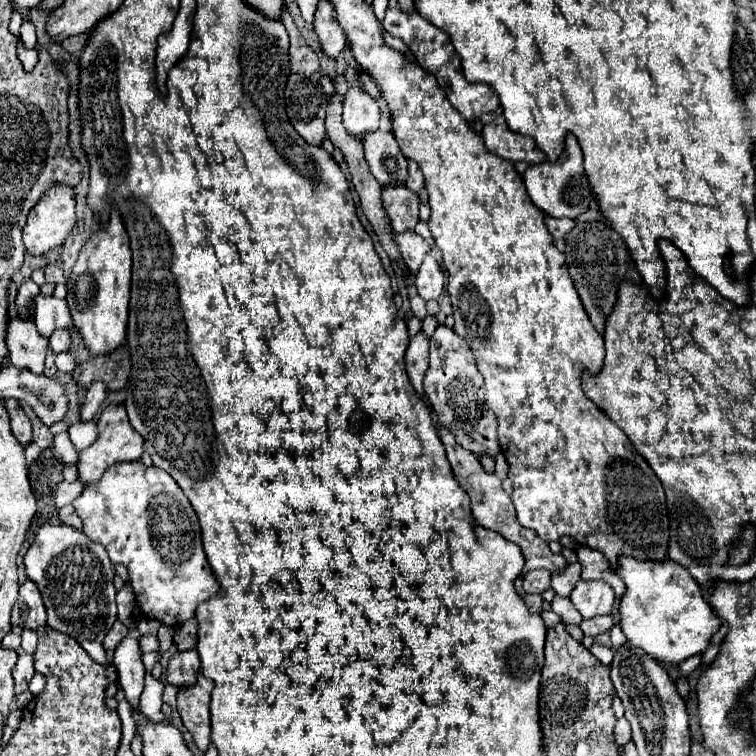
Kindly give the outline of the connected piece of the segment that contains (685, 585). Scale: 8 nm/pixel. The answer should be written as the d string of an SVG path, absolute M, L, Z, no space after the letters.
M623 556L621 564L617 564L617 568L613 568L613 574L617 574L625 582L625 594L619 602L619 626L633 646L645 650L657 662L679 664L679 662L687 660L689 656L701 654L707 648L711 636L719 630L721 622L719 622L717 614L713 612L713 608L705 602L705 598L701 594L701 586L697 584L697 580L693 580L689 576L689 572L685 568L677 566L675 562L663 560L661 564L657 564L657 560L653 560L653 562L651 560L633 560L629 556Z

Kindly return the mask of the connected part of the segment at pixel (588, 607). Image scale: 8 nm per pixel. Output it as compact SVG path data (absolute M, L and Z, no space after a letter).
M579 580L569 598L573 606L581 612L581 616L587 620L593 616L609 614L615 602L615 592L603 580L593 580L593 582Z

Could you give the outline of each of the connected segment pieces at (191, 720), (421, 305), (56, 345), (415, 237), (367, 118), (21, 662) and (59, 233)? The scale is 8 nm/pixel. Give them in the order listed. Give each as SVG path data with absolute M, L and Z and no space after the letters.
M201 672L197 674L197 682L191 686L183 686L177 692L177 710L185 728L193 734L199 750L207 750L211 744L211 720L209 720L209 702L211 702L213 680L205 678Z
M409 284L407 290L409 290L409 300L411 300L411 312L413 312L413 316L419 318L419 320L423 320L427 316L427 312L425 312L425 300L417 294L415 284Z
M63 328L63 330L55 330L51 336L49 336L49 348L59 354L59 352L67 352L69 350L69 332Z
M413 230L403 232L403 234L395 234L395 242L399 244L401 256L403 256L409 272L415 276L425 254L429 252L429 244L419 234L415 234Z
M349 88L345 102L343 102L343 124L351 136L361 136L365 132L373 132L379 128L381 108L379 102L361 92L359 88Z
M23 654L19 656L15 668L13 668L13 680L15 680L15 692L21 694L27 690L29 680L33 678L35 670L33 670L33 656L31 654Z
M55 186L51 188L39 202L37 206L29 212L27 216L27 224L23 228L23 242L25 248L31 256L43 256L59 246L63 246L63 242L67 240L69 232L75 226L75 198L73 198L73 188L67 186Z

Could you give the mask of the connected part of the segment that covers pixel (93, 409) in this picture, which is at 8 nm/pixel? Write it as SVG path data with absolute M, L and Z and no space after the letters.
M93 382L91 388L87 390L85 402L81 406L81 420L93 420L99 414L103 400L105 400L105 384Z

